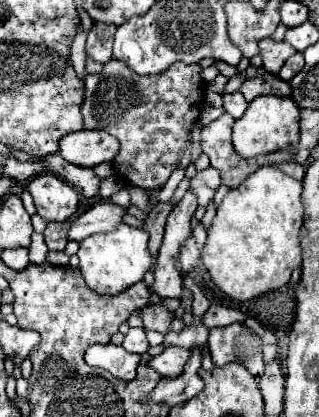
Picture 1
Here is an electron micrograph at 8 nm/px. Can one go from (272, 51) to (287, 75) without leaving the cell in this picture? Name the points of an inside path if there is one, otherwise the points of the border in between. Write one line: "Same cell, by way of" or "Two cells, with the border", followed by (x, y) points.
Two cells, with the border (277, 74), (279, 73), (279, 70), (283, 67), (283, 64), (285, 64), (285, 62), (291, 56), (294, 56), (296, 52)

